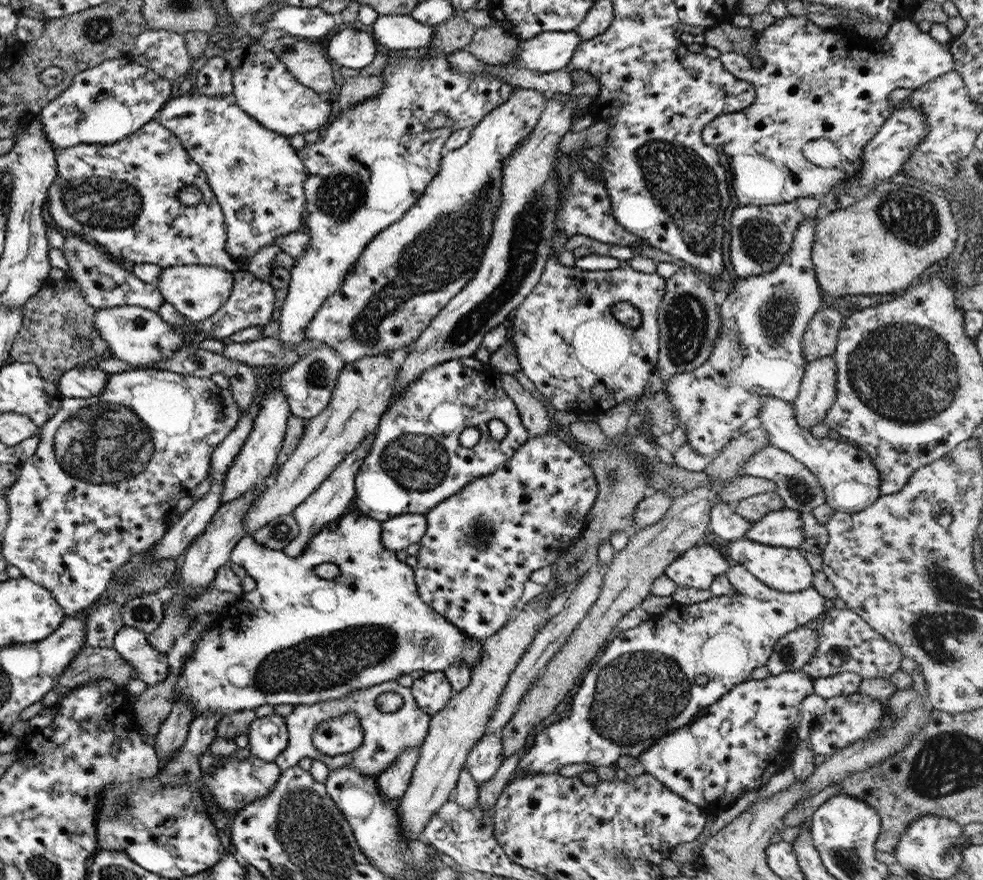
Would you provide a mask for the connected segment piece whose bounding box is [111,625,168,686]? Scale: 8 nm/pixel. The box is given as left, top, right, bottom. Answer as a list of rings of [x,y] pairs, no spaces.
[[[123,625],[115,633],[111,647],[131,664],[137,679],[151,686],[166,679],[168,662],[166,654],[151,648],[145,637],[140,630]]]

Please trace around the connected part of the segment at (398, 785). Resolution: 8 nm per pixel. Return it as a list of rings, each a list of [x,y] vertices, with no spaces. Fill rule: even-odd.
[[[405,747],[395,760],[376,778],[379,792],[389,800],[400,799],[406,791],[412,770],[419,756],[419,747]]]

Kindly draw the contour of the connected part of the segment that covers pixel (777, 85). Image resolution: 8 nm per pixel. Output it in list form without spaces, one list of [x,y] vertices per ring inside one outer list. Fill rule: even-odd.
[[[803,16],[779,18],[758,33],[755,52],[762,58],[762,65],[759,67],[751,66],[750,58],[744,54],[719,53],[717,59],[729,74],[753,86],[755,100],[746,109],[719,115],[716,120],[709,121],[701,133],[703,142],[709,146],[721,146],[721,152],[725,156],[745,156],[749,160],[751,170],[747,178],[733,172],[735,180],[731,190],[737,199],[737,206],[786,203],[796,198],[825,195],[837,185],[844,185],[845,181],[850,181],[858,173],[862,148],[898,107],[891,105],[887,96],[895,89],[923,86],[925,82],[953,68],[948,45],[937,43],[907,19],[891,24],[887,34],[881,39],[864,40],[853,32],[851,26],[844,24],[831,31],[821,31]],[[817,138],[825,138],[839,148],[843,170],[817,168],[803,157],[803,144]]]

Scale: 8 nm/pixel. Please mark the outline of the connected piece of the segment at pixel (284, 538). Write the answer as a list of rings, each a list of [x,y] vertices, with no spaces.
[[[291,514],[267,521],[252,534],[253,540],[271,550],[281,551],[287,542],[297,536],[295,522]]]

